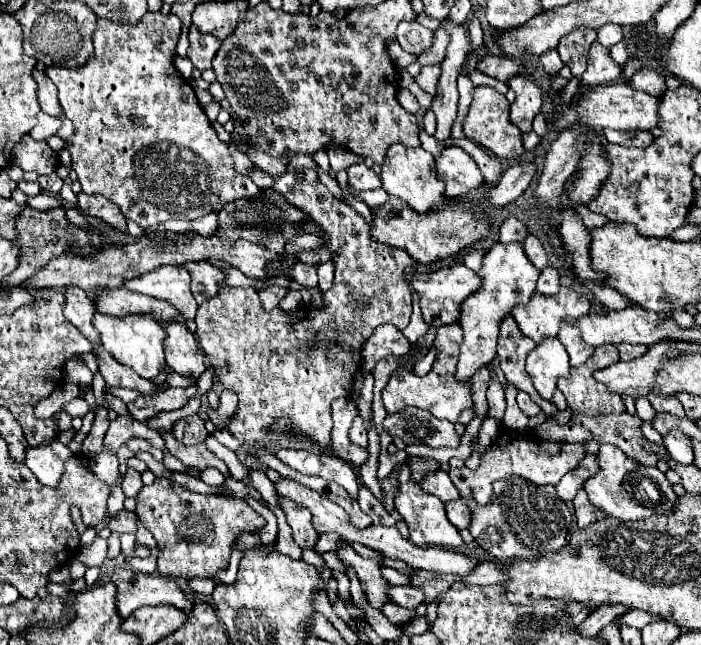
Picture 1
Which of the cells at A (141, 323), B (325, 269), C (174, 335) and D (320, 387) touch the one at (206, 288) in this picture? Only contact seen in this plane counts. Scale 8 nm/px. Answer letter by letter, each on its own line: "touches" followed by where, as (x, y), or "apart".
A: apart
B: apart
C: apart
D: touches (215, 295)

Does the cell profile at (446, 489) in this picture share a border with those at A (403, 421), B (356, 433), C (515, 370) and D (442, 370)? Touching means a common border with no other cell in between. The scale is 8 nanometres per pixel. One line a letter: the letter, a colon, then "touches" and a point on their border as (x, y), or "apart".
A: apart
B: apart
C: apart
D: apart

